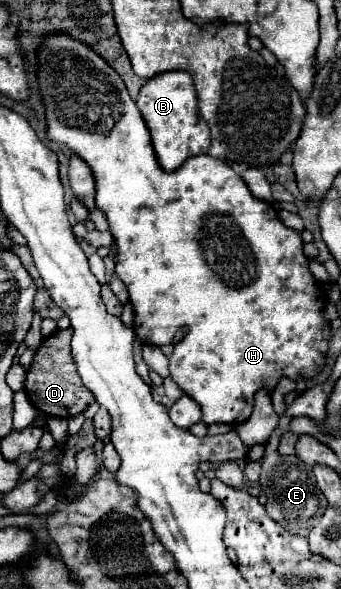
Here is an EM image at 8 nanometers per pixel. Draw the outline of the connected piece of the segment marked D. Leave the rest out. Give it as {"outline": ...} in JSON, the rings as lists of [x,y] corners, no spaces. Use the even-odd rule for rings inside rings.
{"outline":[[[65,329],[65,331],[57,331],[55,335],[47,337],[41,343],[41,347],[37,349],[33,363],[27,371],[25,391],[31,399],[31,403],[35,405],[35,409],[41,411],[41,415],[45,415],[45,417],[71,419],[71,417],[83,413],[95,401],[91,391],[87,391],[87,387],[83,387],[83,383],[77,375],[75,361],[71,359],[71,335],[73,335],[73,331]]]}

